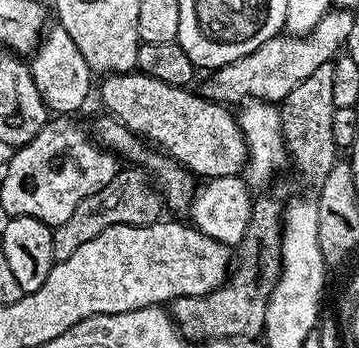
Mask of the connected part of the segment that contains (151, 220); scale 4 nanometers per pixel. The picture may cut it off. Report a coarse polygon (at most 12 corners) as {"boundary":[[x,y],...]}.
{"boundary":[[124,167],[54,225],[53,258],[109,226],[158,224],[165,201],[142,167]]}

